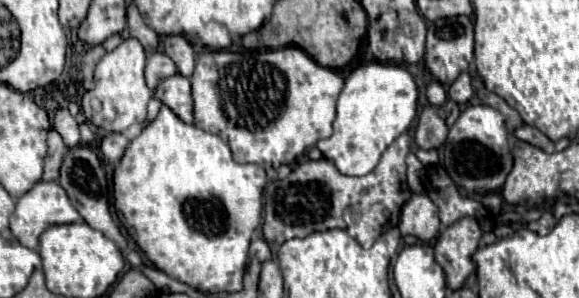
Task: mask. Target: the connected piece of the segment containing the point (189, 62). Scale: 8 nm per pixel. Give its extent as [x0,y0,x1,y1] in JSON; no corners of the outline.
[164,35,194,77]

